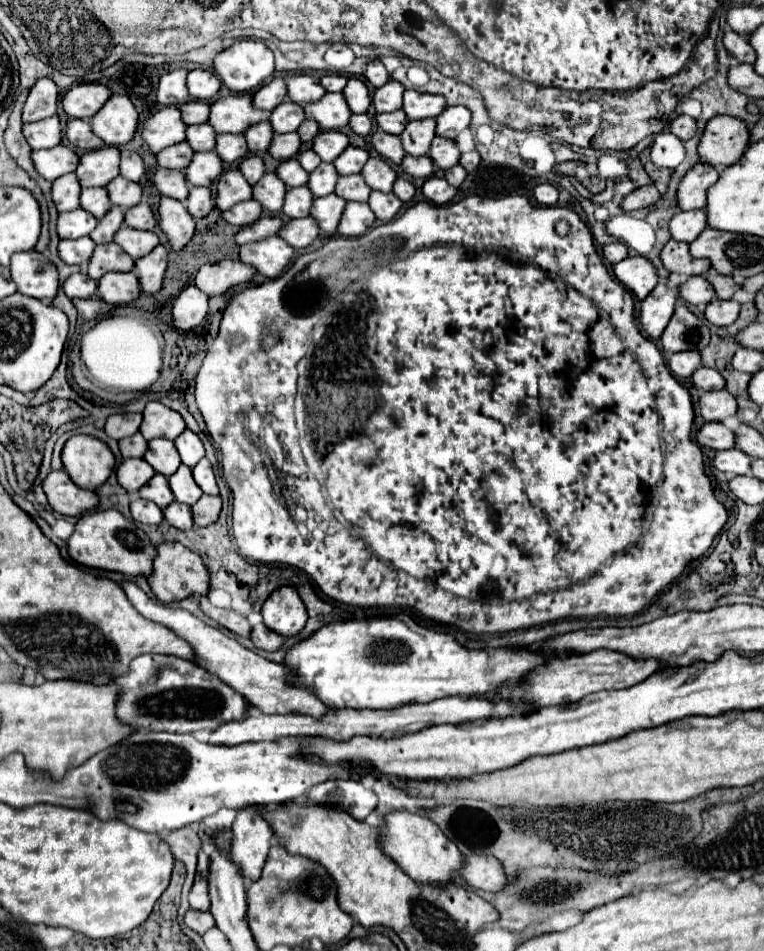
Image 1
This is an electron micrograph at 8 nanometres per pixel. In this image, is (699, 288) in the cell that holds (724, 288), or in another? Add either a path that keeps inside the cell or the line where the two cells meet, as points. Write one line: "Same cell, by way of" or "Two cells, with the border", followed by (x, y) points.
Two cells, with the border (704, 276), (704, 278), (710, 283), (710, 286), (713, 286), (716, 298)

